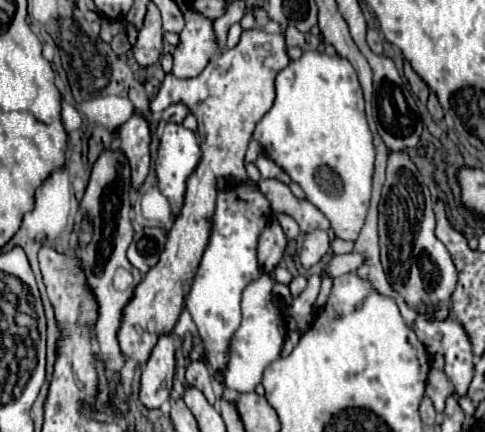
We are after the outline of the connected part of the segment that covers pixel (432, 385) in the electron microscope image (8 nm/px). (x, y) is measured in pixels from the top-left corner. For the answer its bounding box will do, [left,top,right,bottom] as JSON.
[427,368,453,412]

